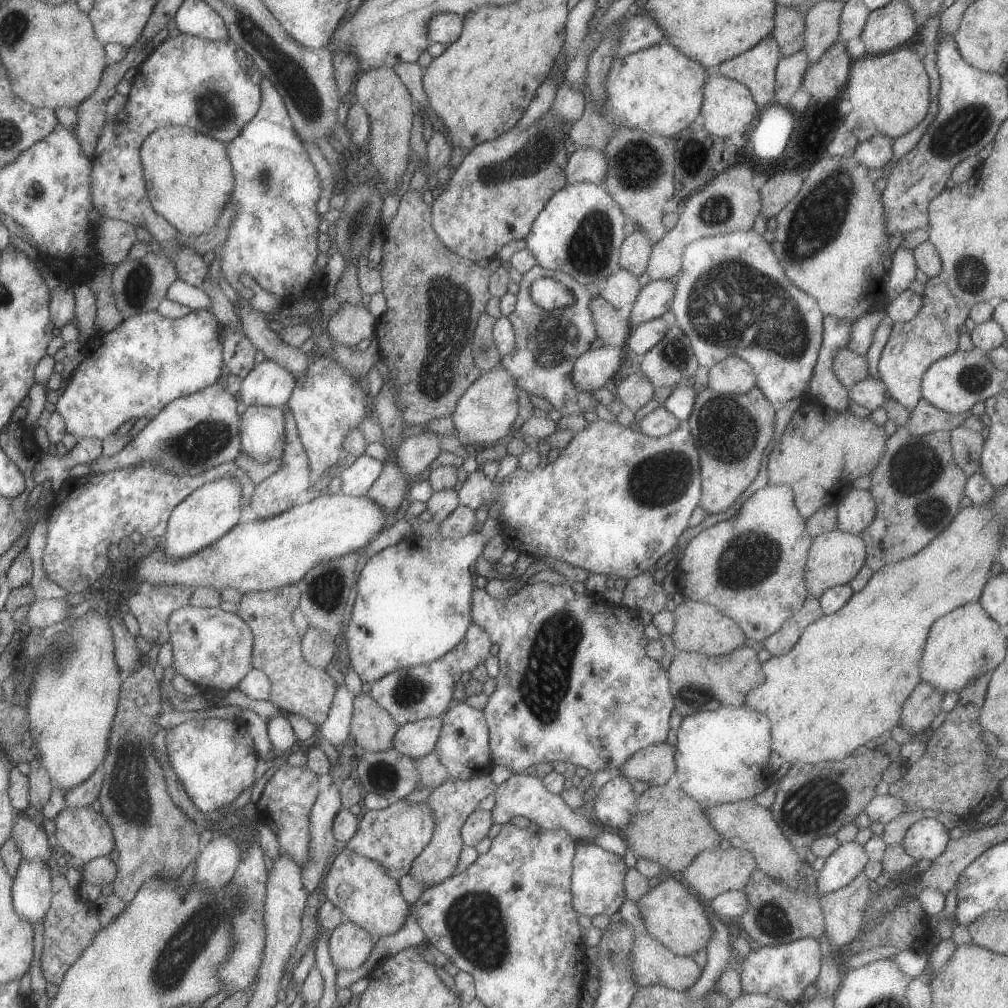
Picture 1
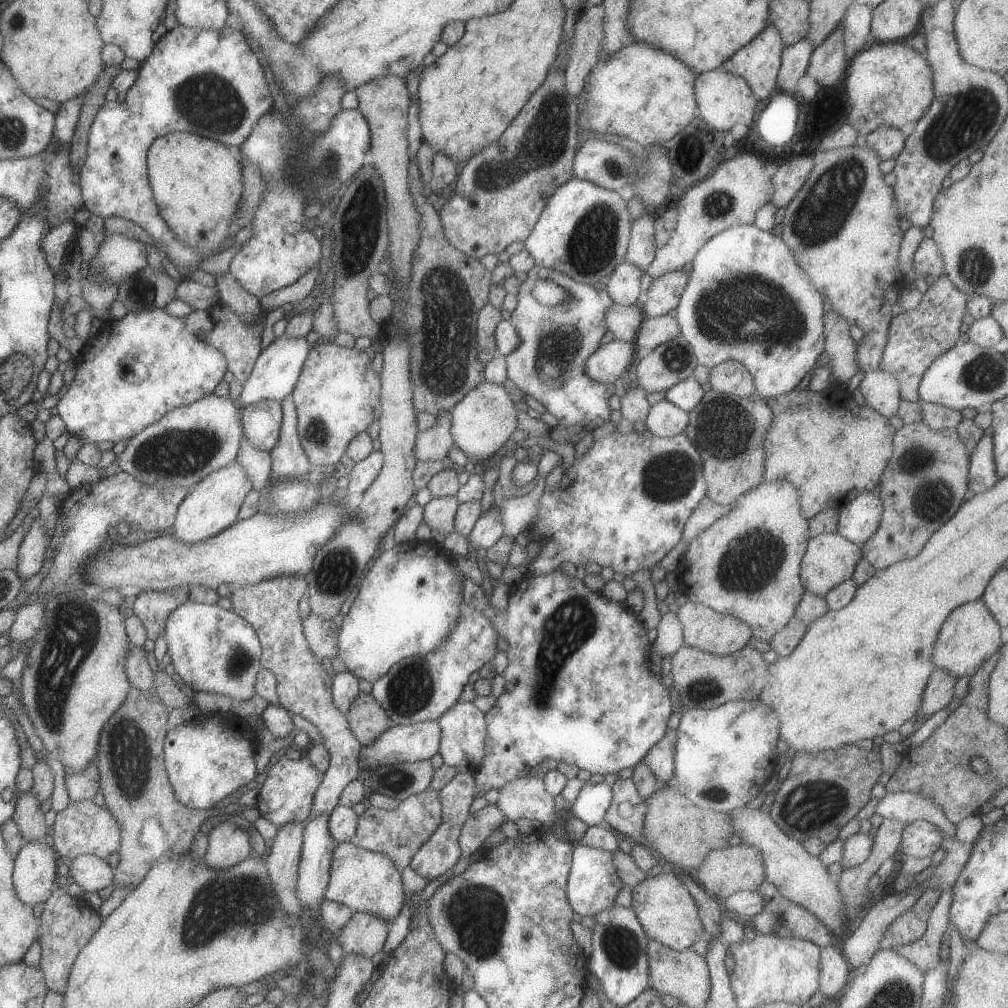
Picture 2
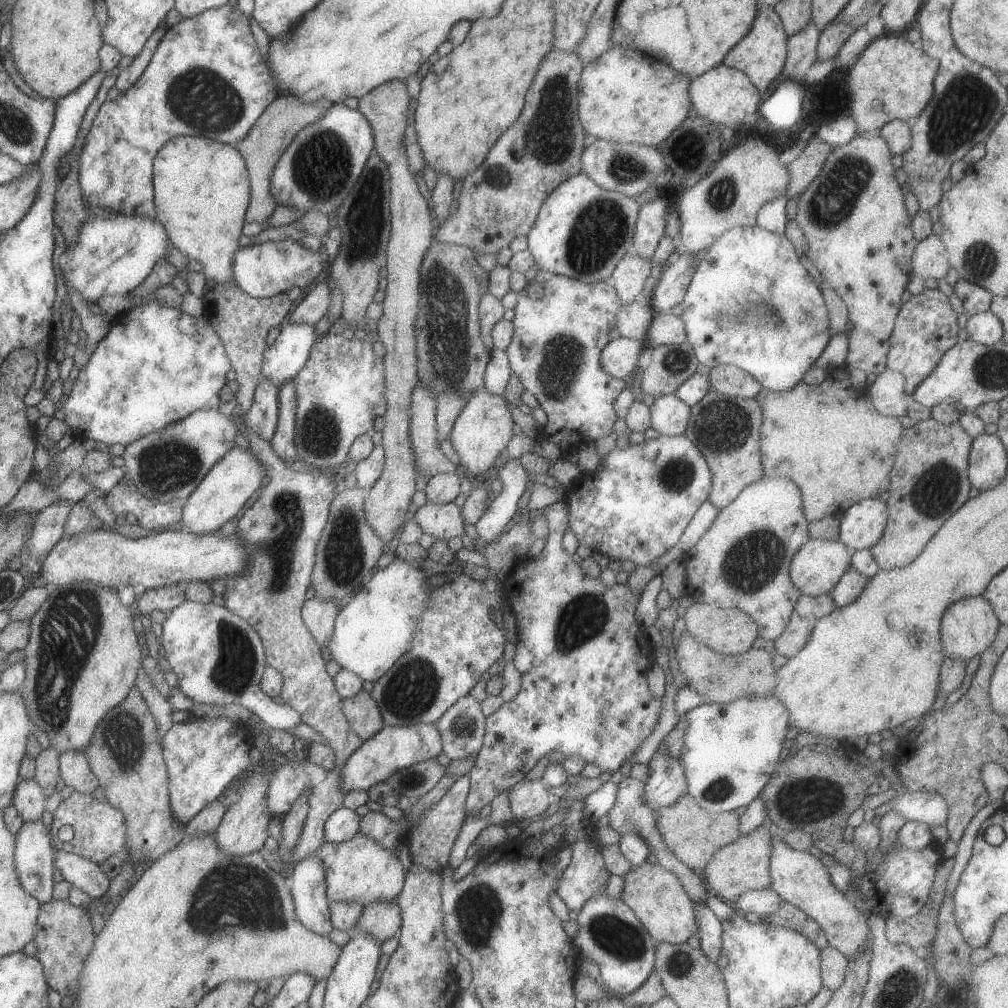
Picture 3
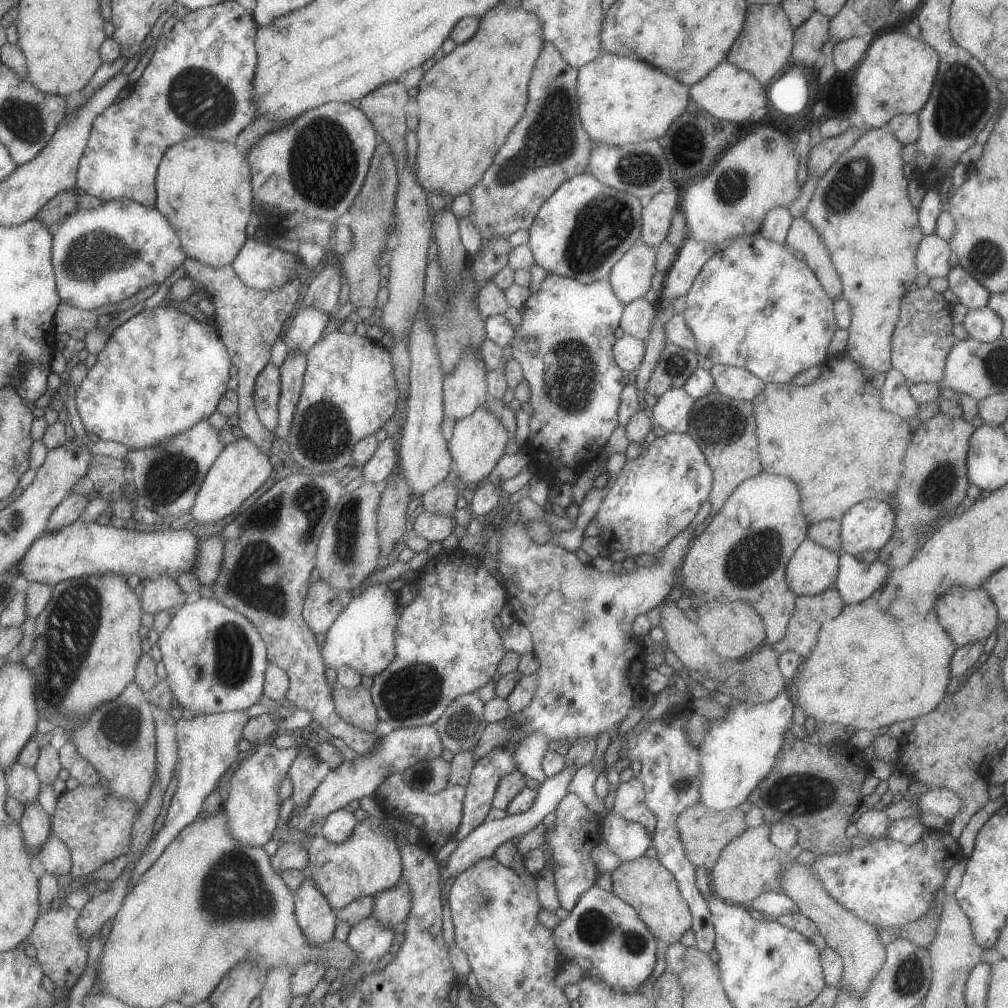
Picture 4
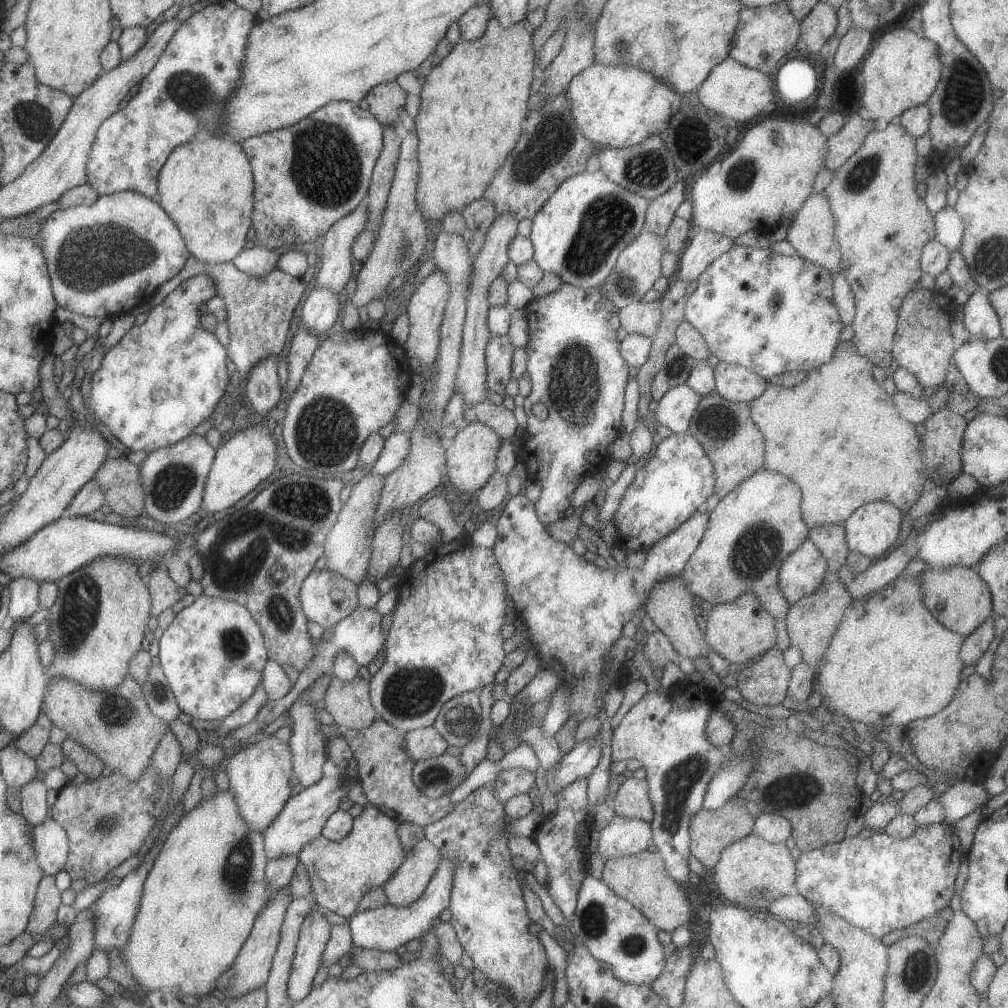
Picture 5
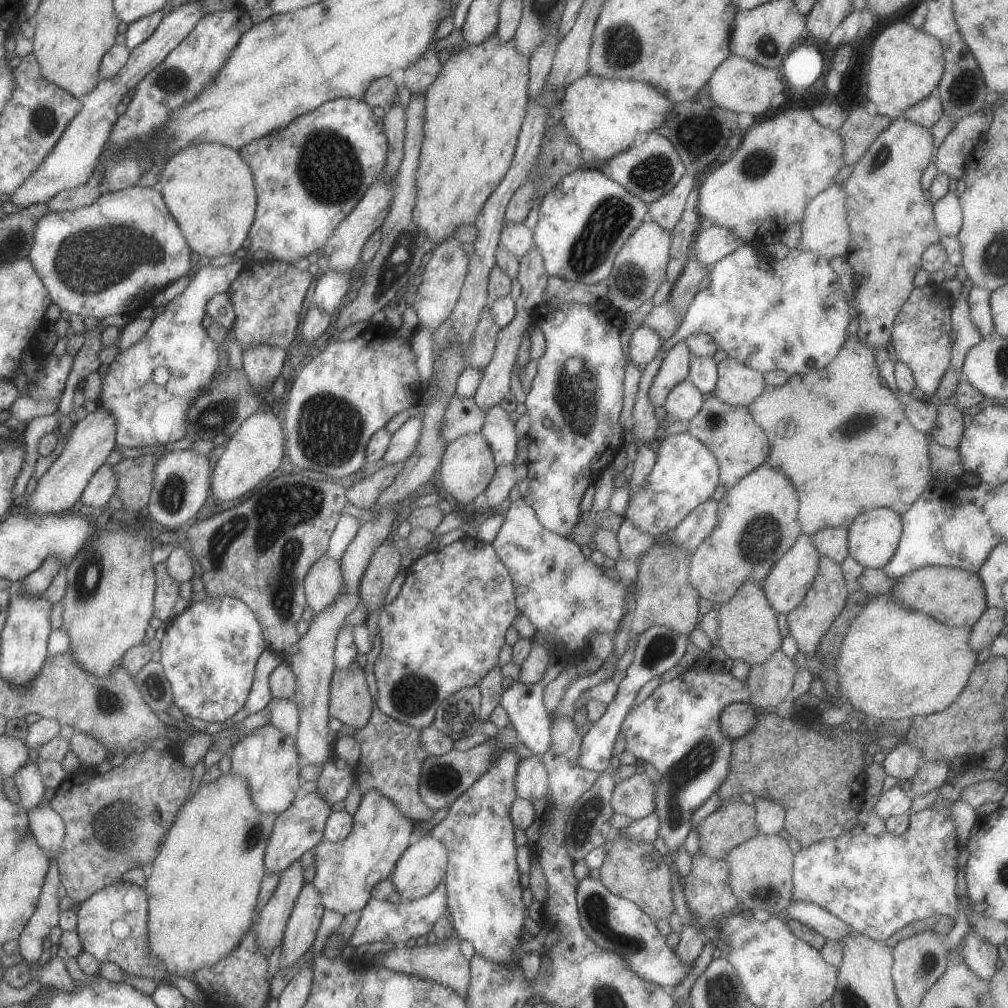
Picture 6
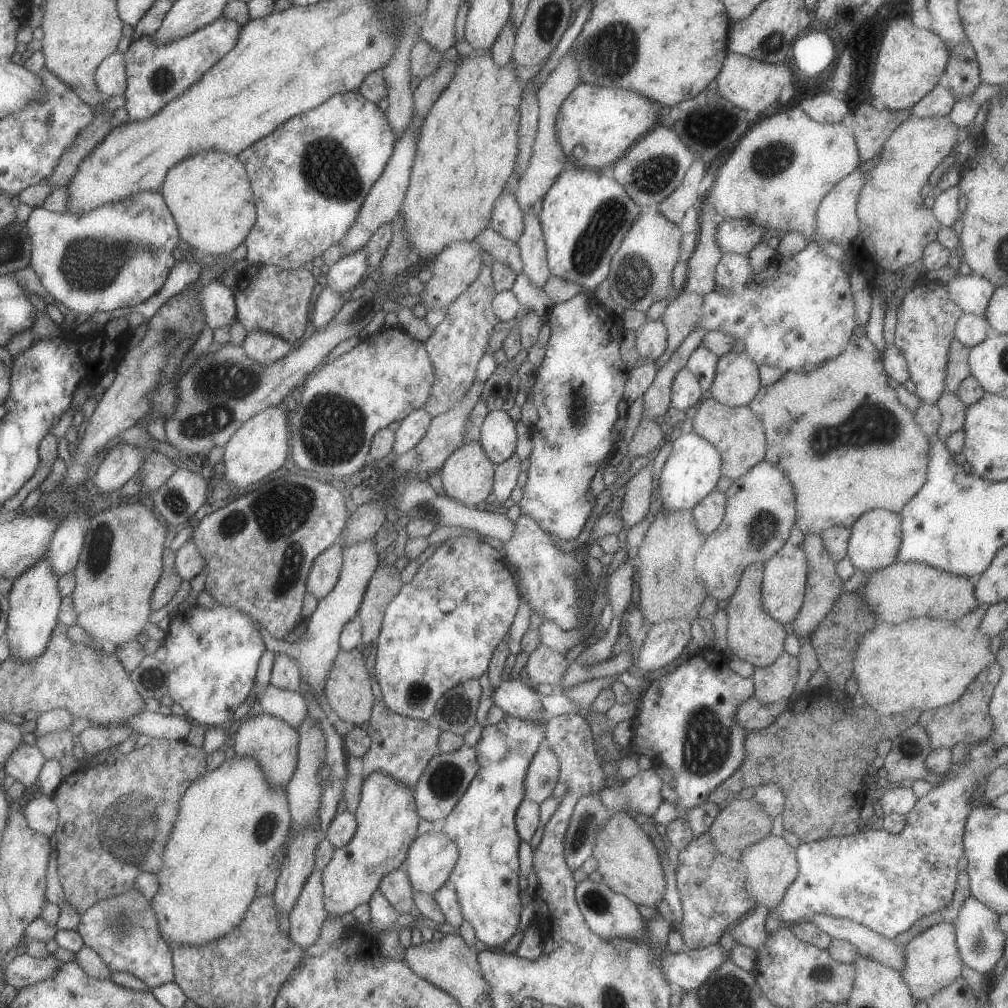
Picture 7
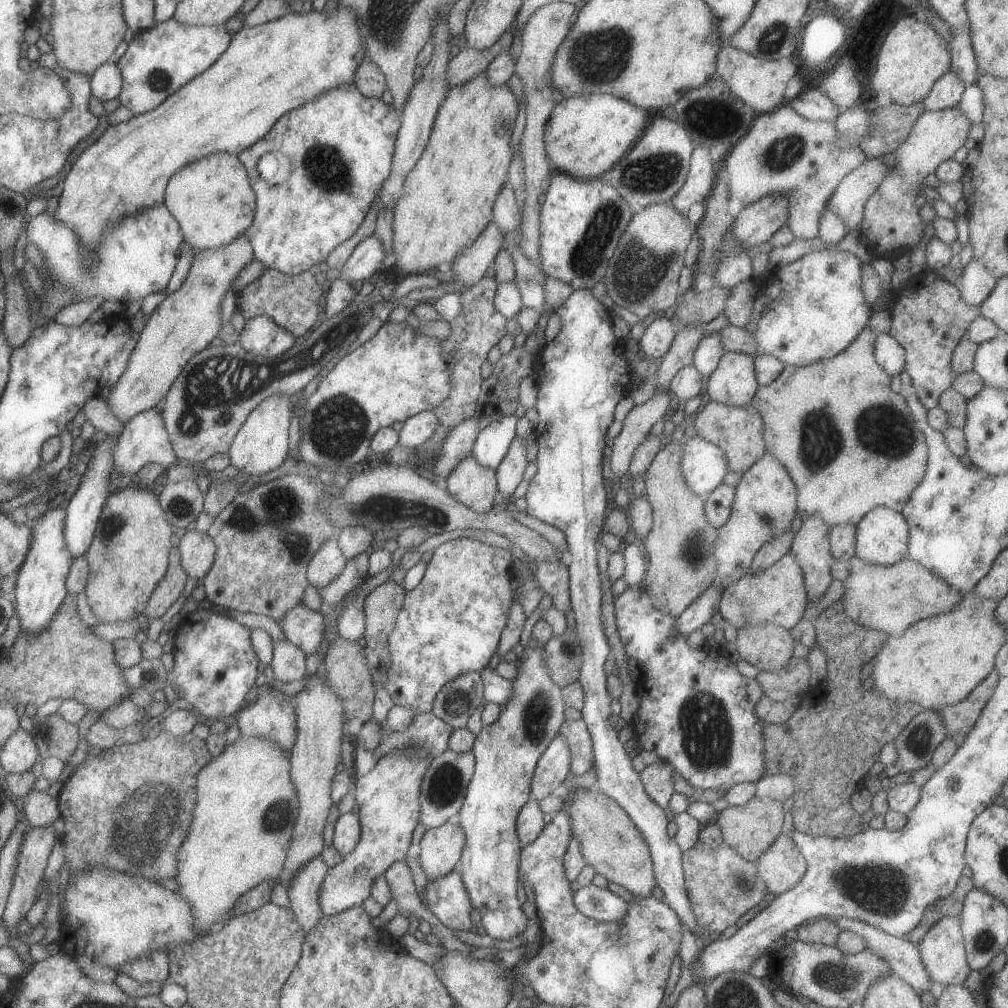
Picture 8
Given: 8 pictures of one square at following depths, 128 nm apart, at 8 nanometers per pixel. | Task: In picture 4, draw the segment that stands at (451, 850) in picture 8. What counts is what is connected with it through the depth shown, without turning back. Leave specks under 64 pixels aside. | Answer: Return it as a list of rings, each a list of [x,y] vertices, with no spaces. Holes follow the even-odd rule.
[[[404,878],[395,887],[381,890],[374,896],[373,917],[385,925],[402,928],[412,906],[410,885]]]

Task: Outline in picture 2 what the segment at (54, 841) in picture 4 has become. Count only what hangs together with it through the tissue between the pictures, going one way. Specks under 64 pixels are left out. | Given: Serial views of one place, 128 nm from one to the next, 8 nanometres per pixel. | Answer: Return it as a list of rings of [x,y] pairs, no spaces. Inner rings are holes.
[[[84,855],[67,862],[70,877],[86,892],[98,892],[114,881],[115,868],[98,856]]]

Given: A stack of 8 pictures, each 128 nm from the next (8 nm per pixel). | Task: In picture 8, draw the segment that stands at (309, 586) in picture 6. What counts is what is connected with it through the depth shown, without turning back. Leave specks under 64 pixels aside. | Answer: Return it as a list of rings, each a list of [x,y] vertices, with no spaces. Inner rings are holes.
[[[336,537],[328,539],[307,564],[309,583],[317,589],[323,589],[344,570],[348,561],[340,550]]]

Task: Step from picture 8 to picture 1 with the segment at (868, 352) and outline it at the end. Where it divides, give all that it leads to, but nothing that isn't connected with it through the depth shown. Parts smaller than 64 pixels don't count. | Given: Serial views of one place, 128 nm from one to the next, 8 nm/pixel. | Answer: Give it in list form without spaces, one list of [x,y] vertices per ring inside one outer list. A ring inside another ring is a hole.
[[[802,397],[802,399],[805,403],[794,412],[794,416],[788,422],[780,440],[774,444],[772,454],[767,460],[769,484],[789,485],[794,494],[794,504],[806,520],[819,510],[820,506],[838,505],[842,497],[846,497],[847,493],[853,489],[856,478],[864,474],[870,475],[870,472],[878,466],[889,437],[886,435],[885,426],[878,426],[870,416],[860,418],[851,411],[834,412],[813,397],[810,399]]]

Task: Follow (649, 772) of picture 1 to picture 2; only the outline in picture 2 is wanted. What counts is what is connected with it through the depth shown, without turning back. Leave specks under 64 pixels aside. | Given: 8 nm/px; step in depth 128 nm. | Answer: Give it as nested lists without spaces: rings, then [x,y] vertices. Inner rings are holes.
[[[669,729],[662,740],[654,744],[644,756],[644,764],[656,776],[657,787],[668,785],[675,774],[677,730]]]

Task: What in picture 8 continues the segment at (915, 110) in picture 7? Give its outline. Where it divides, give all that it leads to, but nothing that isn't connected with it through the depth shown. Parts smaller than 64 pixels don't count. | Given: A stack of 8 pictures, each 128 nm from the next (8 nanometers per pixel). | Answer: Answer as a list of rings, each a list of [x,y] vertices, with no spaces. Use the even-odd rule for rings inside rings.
[[[946,72],[934,83],[930,94],[922,101],[925,110],[937,111],[959,106],[967,85],[957,72]]]

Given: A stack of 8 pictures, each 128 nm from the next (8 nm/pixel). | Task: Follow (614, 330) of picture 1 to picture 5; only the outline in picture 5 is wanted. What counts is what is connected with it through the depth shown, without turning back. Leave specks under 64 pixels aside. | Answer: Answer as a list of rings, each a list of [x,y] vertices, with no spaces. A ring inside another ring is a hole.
[[[661,299],[651,303],[634,301],[619,310],[621,326],[628,333],[653,337],[658,332],[662,318]]]

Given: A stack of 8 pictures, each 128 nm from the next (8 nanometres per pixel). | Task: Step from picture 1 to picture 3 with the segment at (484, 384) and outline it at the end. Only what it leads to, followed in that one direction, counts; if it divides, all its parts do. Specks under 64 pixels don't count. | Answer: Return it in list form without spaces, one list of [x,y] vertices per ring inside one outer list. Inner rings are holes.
[[[485,389],[473,393],[464,410],[460,410],[449,438],[460,457],[460,464],[475,477],[488,475],[494,471],[502,450],[506,449],[508,442],[514,436],[514,424],[514,418],[507,408],[504,396],[492,394]]]

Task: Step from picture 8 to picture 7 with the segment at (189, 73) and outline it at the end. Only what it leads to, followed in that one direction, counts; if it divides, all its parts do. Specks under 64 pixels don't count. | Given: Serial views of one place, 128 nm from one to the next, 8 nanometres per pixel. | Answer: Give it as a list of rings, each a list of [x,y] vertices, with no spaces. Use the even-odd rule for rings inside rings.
[[[220,16],[204,28],[184,38],[178,38],[170,44],[156,44],[152,37],[135,42],[133,48],[128,48],[124,53],[127,73],[125,98],[128,100],[125,108],[128,112],[128,122],[148,120],[163,110],[166,104],[180,98],[236,46],[240,30],[242,30],[240,22]]]

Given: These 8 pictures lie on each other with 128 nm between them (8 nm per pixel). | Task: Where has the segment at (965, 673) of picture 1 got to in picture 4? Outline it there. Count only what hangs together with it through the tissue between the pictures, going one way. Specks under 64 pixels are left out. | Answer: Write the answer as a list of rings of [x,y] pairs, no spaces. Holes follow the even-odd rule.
[[[954,587],[935,600],[937,619],[958,647],[986,640],[998,626],[999,614],[992,597],[984,587]]]

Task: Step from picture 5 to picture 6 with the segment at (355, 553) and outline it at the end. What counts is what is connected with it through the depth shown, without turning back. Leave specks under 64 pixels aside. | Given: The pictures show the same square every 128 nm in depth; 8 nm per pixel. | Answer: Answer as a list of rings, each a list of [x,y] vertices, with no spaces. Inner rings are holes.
[[[406,460],[384,465],[380,470],[377,469],[377,472],[372,476],[366,477],[361,482],[356,482],[356,484],[351,484],[345,490],[347,500],[361,510],[369,510],[380,496],[380,493],[396,480],[405,464]]]

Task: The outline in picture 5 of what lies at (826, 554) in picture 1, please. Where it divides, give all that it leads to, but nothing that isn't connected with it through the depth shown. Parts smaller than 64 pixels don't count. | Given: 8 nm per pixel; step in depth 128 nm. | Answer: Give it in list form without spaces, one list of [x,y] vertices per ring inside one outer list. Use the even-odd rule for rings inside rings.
[[[808,538],[789,554],[779,570],[779,586],[789,604],[812,594],[825,579],[831,564]]]

